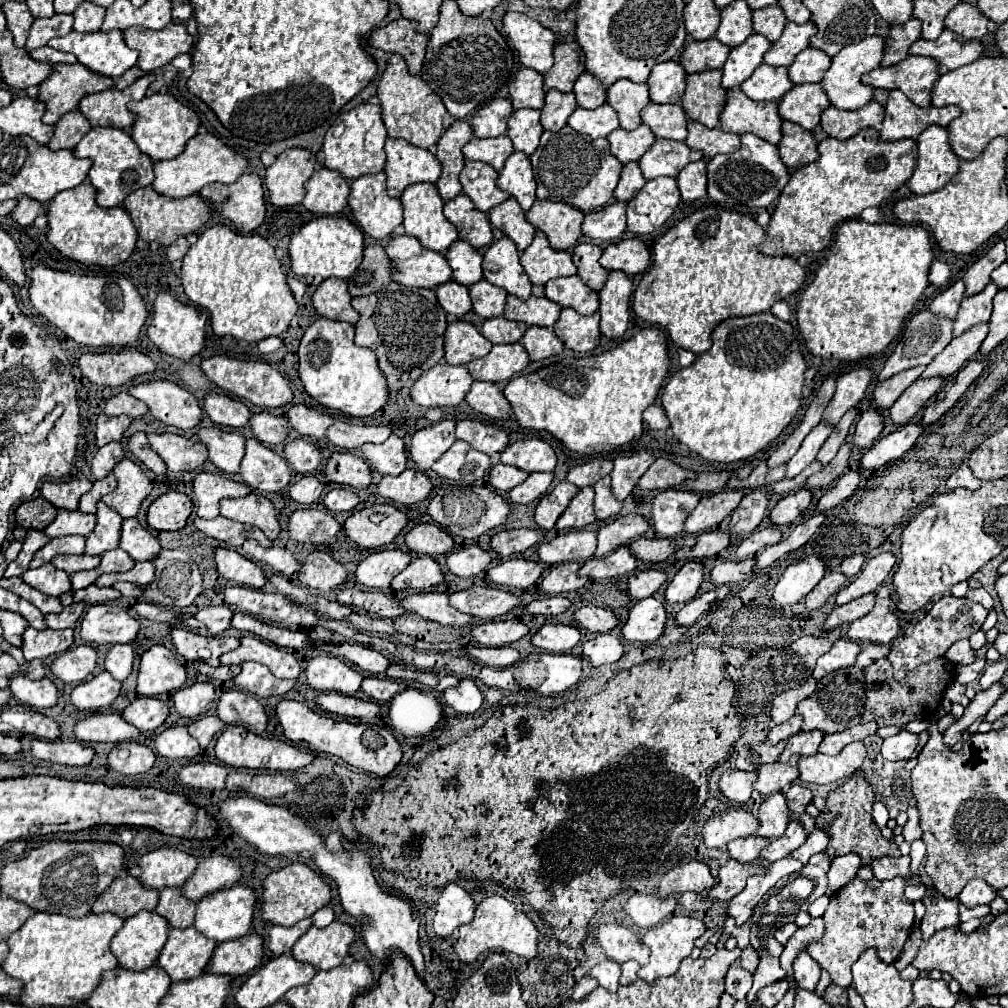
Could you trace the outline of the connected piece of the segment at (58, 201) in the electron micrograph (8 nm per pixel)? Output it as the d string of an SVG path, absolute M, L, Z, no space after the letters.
M89 182L59 192L49 202L47 238L67 258L79 260L83 264L115 266L119 262L125 262L131 256L139 240L139 230L133 224L131 214L123 206L101 208L95 198L97 198L97 190Z

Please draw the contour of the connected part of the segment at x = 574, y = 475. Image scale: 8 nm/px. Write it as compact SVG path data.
M593 458L585 464L579 464L579 466L573 466L569 472L567 472L567 482L575 484L577 488L583 488L583 486L593 486L595 482L599 482L603 476L607 476L613 468L613 462L611 460L605 460L605 458Z

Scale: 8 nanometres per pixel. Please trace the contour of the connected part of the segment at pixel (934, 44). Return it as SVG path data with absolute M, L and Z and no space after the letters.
M943 30L943 34L937 40L925 40L919 38L911 48L909 54L917 56L931 56L935 58L943 68L957 70L965 64L971 64L983 54L983 44L979 40L963 40L951 30Z

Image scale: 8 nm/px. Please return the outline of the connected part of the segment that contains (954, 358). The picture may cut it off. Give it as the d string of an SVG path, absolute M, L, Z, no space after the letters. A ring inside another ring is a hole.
M979 324L967 332L963 332L963 336L953 338L947 348L933 358L933 362L925 368L925 372L921 374L921 378L949 378L955 372L959 372L977 352L981 342L987 336L987 324Z

